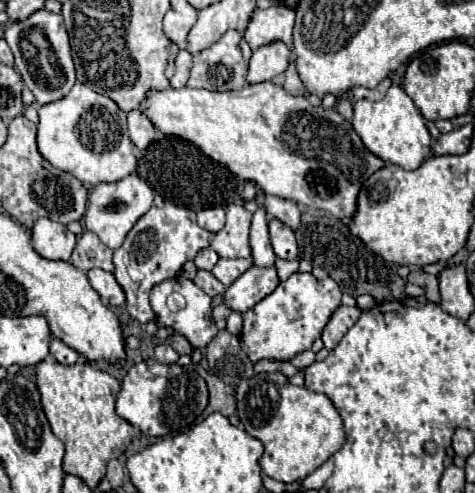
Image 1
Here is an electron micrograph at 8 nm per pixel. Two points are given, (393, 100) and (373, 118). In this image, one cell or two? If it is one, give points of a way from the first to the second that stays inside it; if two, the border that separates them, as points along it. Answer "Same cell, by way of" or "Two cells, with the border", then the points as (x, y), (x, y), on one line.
Same cell, by way of (380, 118)

